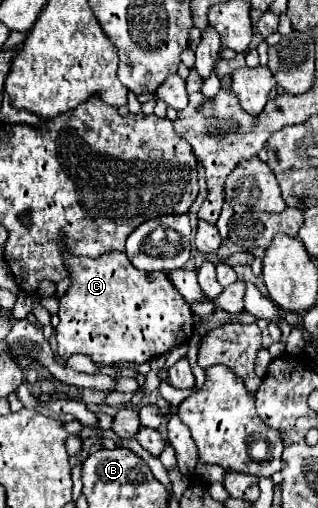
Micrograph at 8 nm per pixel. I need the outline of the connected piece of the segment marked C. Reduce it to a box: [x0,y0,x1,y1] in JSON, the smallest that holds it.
[54,253,194,365]

